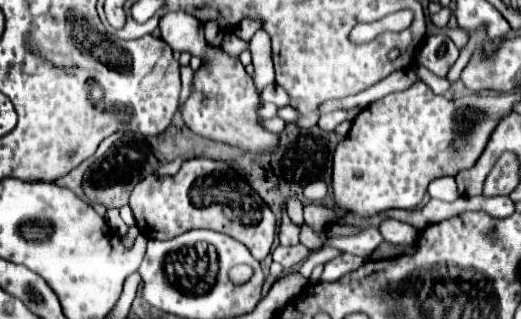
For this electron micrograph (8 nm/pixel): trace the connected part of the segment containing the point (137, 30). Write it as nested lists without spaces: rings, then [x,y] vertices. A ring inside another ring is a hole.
[[[127,17],[125,27],[123,27],[121,31],[113,31],[113,33],[115,33],[117,37],[121,37],[121,39],[139,39],[139,37],[151,33],[155,27],[157,27],[157,21],[155,21],[155,19],[149,21],[149,23],[143,25],[143,27],[137,27],[137,25],[131,25],[131,17]]]

